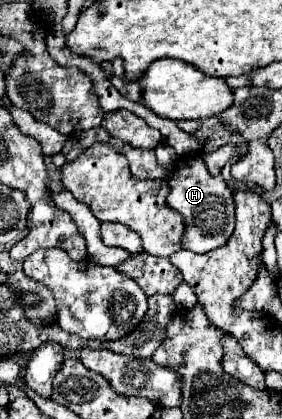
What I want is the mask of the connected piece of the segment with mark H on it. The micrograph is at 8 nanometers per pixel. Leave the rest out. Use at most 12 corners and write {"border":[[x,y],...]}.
{"border":[[199,154],[177,160],[167,204],[183,214],[183,248],[225,246],[233,192]]}

